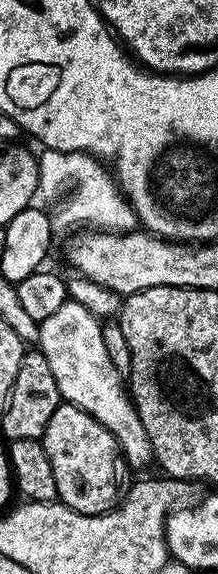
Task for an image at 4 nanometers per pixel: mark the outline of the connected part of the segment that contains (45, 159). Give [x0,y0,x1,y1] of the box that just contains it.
[39,149,138,233]

